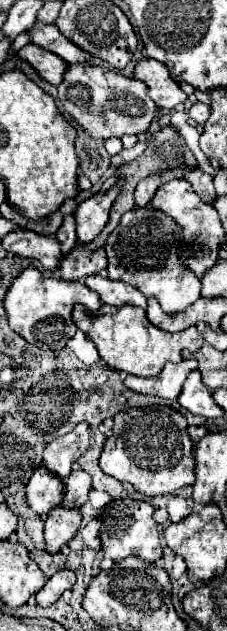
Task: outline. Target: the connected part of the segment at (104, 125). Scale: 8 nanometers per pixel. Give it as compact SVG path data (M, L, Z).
M68 64L64 80L58 86L58 100L92 138L104 140L112 136L120 138L124 134L148 132L156 110L156 104L146 94L144 82L92 64Z

